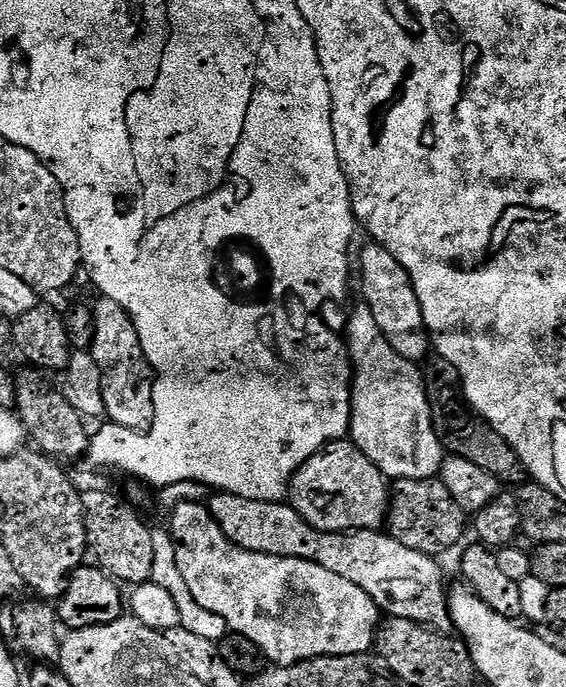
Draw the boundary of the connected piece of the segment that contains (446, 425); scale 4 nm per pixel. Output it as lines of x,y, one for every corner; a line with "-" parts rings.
432,354
423,361
422,375
430,402
432,425
445,449
453,456
475,462
477,466
482,466
482,470
490,470
490,474
494,474
501,485
519,486
525,483
529,475
522,458
518,458
510,442
506,442
506,438
502,438
502,434
498,434
498,430
494,430
494,426
490,426
483,414
476,411
472,403
464,397
464,386
460,383
456,367
446,362
446,358

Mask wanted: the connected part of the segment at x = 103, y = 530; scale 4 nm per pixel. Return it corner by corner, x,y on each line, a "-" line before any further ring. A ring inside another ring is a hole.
100,488
93,492
85,491
82,506
88,547
91,555
96,555
95,563
121,585
149,583
154,563
154,543
149,521
144,521
122,497
115,496
112,492
103,492

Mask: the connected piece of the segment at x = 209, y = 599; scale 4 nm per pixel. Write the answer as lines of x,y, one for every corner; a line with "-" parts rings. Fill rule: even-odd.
194,501
182,502
173,510
170,523
172,542
176,548
178,570
182,572
183,581
190,588
194,602
204,607
205,610
213,611
214,614
224,618
228,623
229,629
235,635
250,638
250,642
254,642
254,646
258,646
258,650
262,650
264,657
273,665
297,664
303,660
317,660
319,656
359,656
367,653
373,647
376,630
382,624
382,613
379,606
370,598
370,594
366,594
366,590
362,590
360,586
354,586
354,582
341,578
339,574
334,574
334,570
326,570
326,566
318,566
318,562
242,550
234,542
230,542
230,538
226,538
226,534
222,534
218,522
212,517
212,513
208,511
203,503

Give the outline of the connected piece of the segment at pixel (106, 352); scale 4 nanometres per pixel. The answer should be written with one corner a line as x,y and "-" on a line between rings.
100,298
97,301
92,308
96,325
90,351
102,380
104,416
112,419
109,421
115,427
129,428
135,432
145,431
154,422
154,373
148,367
148,359
142,350
142,342
130,314
126,314
126,310
122,310
122,306
118,306
118,302
113,300

